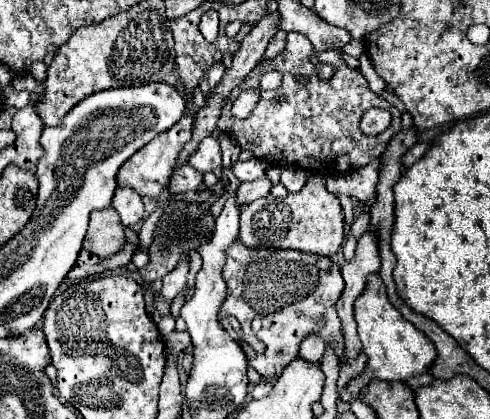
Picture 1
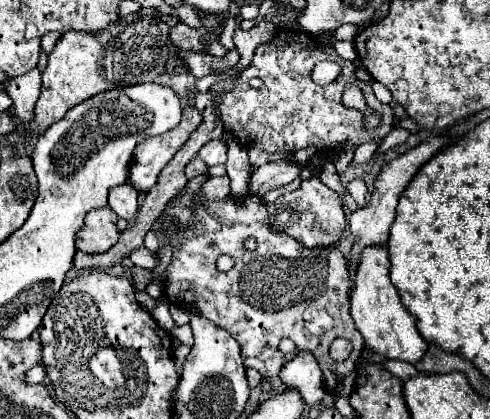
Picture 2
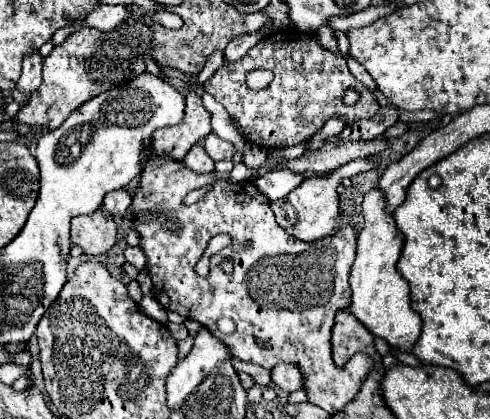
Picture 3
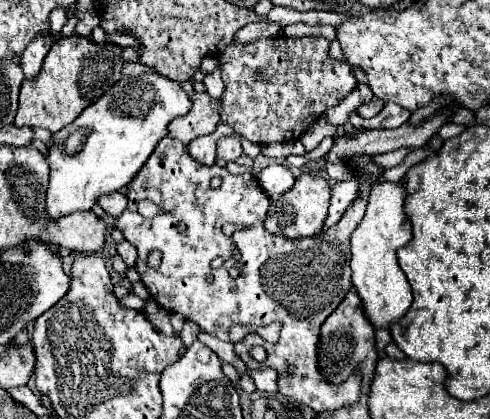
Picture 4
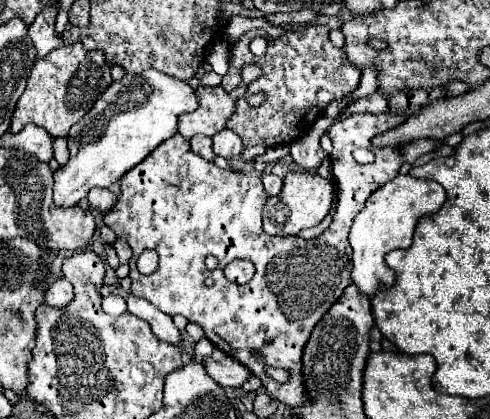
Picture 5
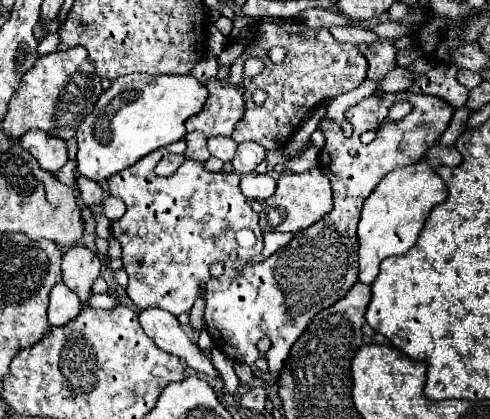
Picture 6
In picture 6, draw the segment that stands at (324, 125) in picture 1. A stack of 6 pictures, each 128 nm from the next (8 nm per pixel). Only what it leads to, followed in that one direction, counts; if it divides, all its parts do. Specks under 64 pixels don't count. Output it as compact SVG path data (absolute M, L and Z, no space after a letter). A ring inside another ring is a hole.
M262 22L254 40L256 42L252 42L234 60L228 76L228 82L232 86L244 88L246 102L246 112L232 132L234 142L252 140L266 150L282 150L312 108L326 104L338 94L358 88L366 78L368 62L364 54L354 44L342 44L334 40L334 36L326 28L308 28L302 22ZM274 46L282 46L286 50L286 58L280 64L274 64L268 56L268 50ZM250 56L264 60L266 68L254 80L246 82L242 78L242 64ZM254 88L262 88L268 94L264 106L260 108L256 108L256 104L252 102Z

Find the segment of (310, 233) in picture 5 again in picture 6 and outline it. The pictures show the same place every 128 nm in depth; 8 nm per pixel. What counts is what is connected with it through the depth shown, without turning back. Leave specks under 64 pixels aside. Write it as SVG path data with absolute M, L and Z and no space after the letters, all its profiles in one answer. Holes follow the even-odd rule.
M267 232L263 234L264 251L266 258L272 255L278 248L286 246L294 237L290 232Z

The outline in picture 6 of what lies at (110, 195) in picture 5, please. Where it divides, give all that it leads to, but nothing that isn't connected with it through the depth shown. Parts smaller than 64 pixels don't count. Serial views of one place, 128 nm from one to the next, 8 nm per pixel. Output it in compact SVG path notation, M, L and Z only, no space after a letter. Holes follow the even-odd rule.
M78 178L78 186L80 186L80 198L86 206L94 206L94 204L102 204L104 200L104 190L100 188L100 184L88 180L88 178Z

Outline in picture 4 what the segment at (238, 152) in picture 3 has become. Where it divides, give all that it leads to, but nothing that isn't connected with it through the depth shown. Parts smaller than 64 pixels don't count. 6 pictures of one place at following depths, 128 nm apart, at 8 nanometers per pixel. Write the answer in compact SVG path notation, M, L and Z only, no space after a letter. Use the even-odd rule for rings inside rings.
M214 70L212 74L206 74L204 84L206 84L206 90L208 90L208 94L212 98L220 98L220 92L224 90L224 84L222 84L222 78L220 78L220 70Z

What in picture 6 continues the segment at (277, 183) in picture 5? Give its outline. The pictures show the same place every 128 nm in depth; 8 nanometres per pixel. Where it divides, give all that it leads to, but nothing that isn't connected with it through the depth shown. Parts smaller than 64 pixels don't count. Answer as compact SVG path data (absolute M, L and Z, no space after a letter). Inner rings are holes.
M244 174L242 192L248 198L268 198L276 190L276 180L268 174Z

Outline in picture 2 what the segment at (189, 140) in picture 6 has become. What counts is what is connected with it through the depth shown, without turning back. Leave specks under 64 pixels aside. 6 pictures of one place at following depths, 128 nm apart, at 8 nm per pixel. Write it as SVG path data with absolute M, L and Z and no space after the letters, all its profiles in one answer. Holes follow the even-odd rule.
M194 158L188 166L186 166L186 178L188 180L192 180L192 178L196 178L196 176L200 176L200 174L206 174L208 172L208 166L200 160L200 158Z

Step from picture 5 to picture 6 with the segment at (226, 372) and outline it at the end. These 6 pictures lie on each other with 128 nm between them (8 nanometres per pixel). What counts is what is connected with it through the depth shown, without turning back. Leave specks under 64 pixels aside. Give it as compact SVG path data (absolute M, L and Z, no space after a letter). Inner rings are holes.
M144 308L140 310L138 318L144 332L156 342L158 348L182 358L190 368L200 374L220 378L220 372L214 368L212 360L196 344L190 342L176 316L160 308Z

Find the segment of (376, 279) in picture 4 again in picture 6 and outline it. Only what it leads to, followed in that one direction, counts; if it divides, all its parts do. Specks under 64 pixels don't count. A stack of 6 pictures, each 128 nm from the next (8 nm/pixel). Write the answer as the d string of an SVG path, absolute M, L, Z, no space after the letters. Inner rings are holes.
M432 146L426 154L426 162L392 170L366 198L362 214L360 214L360 222L358 222L358 232L356 232L358 244L360 244L358 246L358 264L360 264L358 280L362 284L372 284L376 280L378 266L384 258L394 256L394 254L406 254L414 246L432 208L446 200L446 184L440 180L436 172L432 172L432 168L438 164L456 166L460 160L462 156L454 146L452 148Z

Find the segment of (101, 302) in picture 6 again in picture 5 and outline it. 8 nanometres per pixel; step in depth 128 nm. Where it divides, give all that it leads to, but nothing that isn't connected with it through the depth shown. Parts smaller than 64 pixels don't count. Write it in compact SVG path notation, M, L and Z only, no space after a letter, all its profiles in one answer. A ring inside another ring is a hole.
M110 294L104 298L102 308L104 308L104 312L108 312L112 316L120 316L126 312L126 298L120 294Z

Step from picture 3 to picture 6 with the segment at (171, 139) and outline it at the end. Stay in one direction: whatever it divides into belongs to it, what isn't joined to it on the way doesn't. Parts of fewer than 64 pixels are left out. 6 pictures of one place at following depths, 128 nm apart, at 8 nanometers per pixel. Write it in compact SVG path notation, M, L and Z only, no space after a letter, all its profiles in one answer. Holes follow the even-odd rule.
M212 78L208 84L208 100L202 112L186 120L188 132L202 132L206 138L214 134L230 136L232 128L244 114L244 98L240 86L230 86L226 80Z

